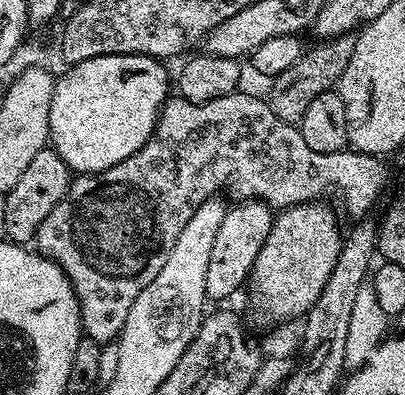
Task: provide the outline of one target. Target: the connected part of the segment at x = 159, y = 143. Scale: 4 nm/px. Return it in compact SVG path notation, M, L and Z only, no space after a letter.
M236 90L225 94L225 98L213 98L213 102L205 102L204 104L194 104L183 96L172 95L159 112L159 123L155 125L149 142L145 142L145 146L141 146L141 150L137 150L137 154L125 158L125 162L117 162L117 166L109 166L109 170L104 172L76 175L71 181L65 198L61 198L61 202L57 202L57 206L53 206L49 218L45 218L45 222L41 222L33 241L34 247L40 254L50 258L57 266L61 266L61 270L69 278L75 296L79 300L79 314L83 318L83 332L87 338L95 340L100 346L118 341L119 331L125 326L125 318L129 318L129 306L133 306L133 302L137 302L137 294L141 294L141 290L145 290L145 286L149 286L149 282L153 282L153 278L157 278L157 273L161 270L161 266L165 266L169 253L173 251L173 245L177 243L177 234L181 234L181 230L185 230L185 222L189 222L189 218L193 218L197 208L210 196L217 196L224 192L235 202L261 200L264 204L270 204L272 209L282 210L298 204L322 201L336 188L339 191L340 198L343 199L344 206L347 207L348 214L351 216L358 214L359 204L371 204L378 198L379 179L383 176L384 161L382 159L373 158L368 152L354 150L342 152L313 150L310 148L309 142L305 142L305 138L300 134L296 125L286 124L281 118L277 118L277 114L273 114L270 103L264 97L262 100L259 96L250 96L249 93L243 91Z

